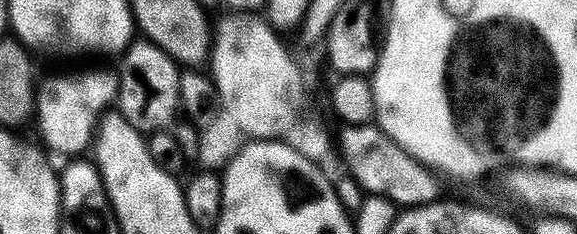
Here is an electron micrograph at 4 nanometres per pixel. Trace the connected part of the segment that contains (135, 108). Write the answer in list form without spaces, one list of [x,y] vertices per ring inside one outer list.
[[[145,38],[135,39],[130,44],[128,51],[121,57],[122,66],[118,69],[118,90],[116,106],[120,115],[131,124],[138,132],[149,134],[161,120],[166,120],[173,114],[175,108],[179,107],[178,75],[179,65],[170,57],[163,54],[158,46]]]

